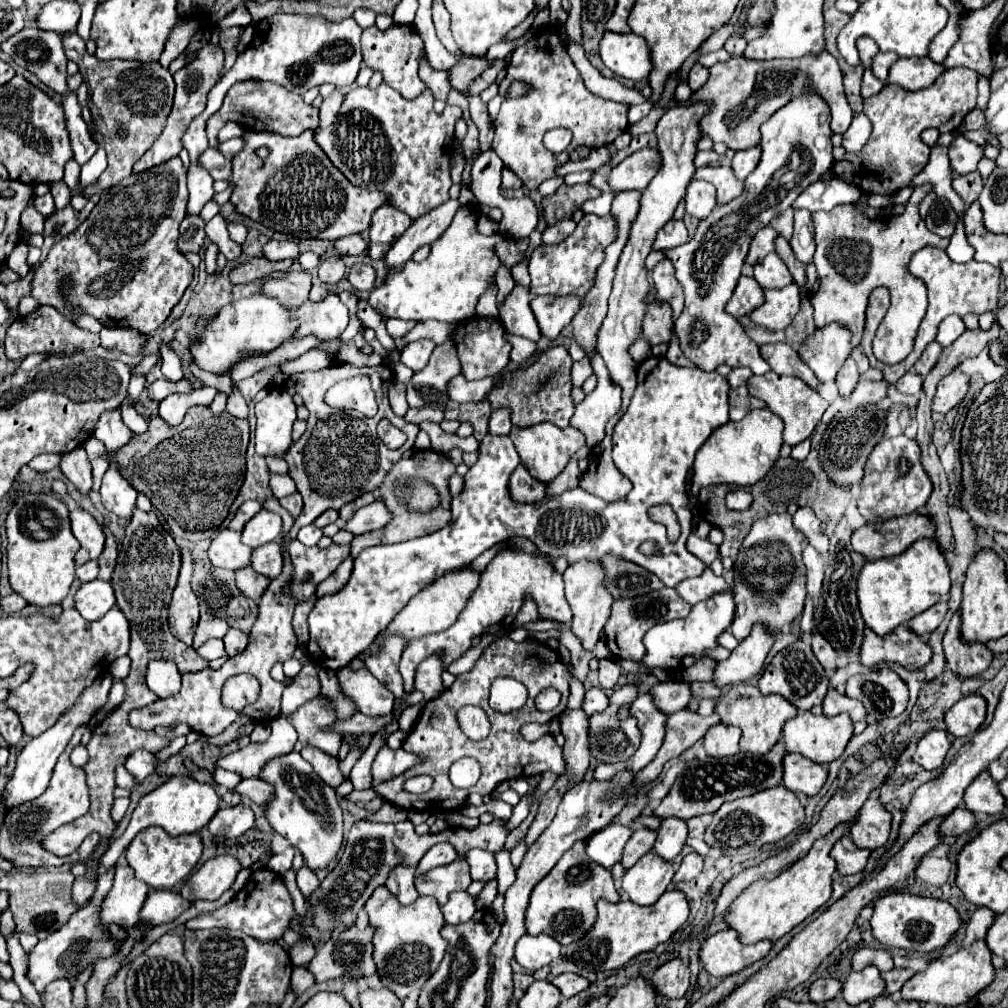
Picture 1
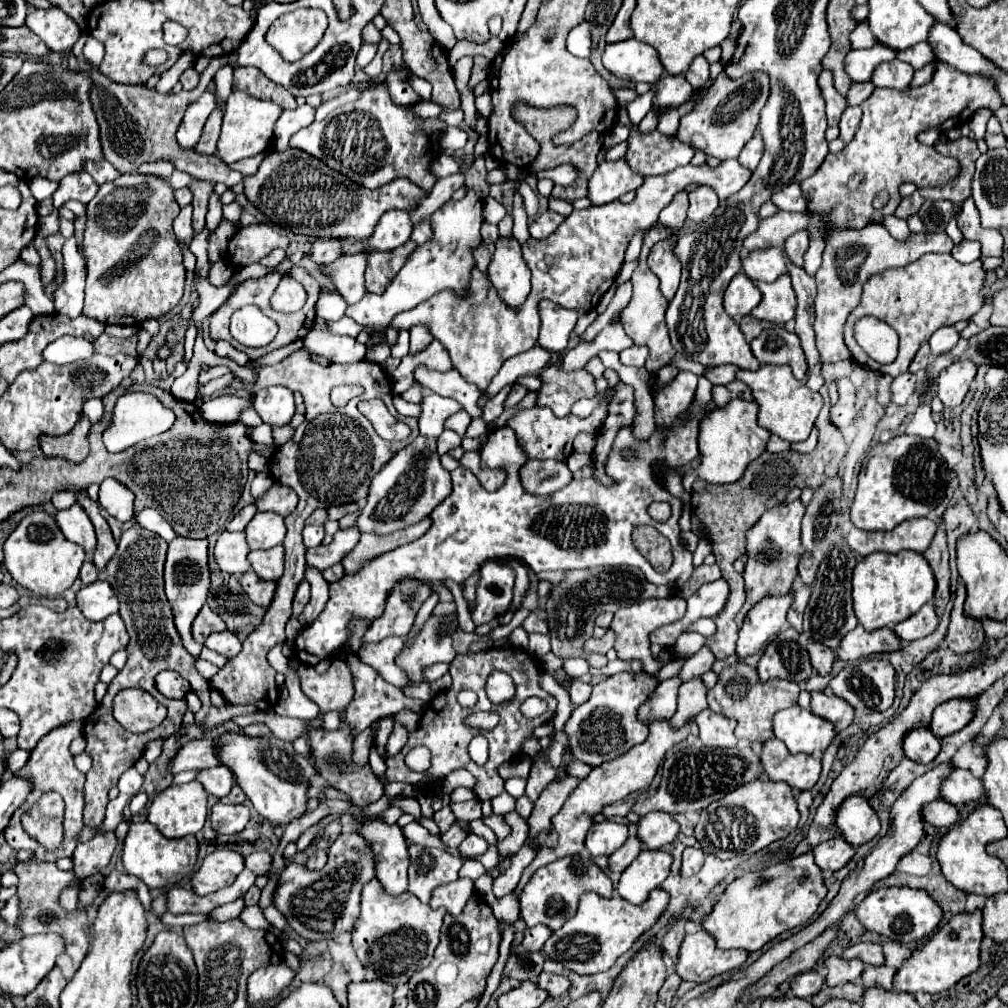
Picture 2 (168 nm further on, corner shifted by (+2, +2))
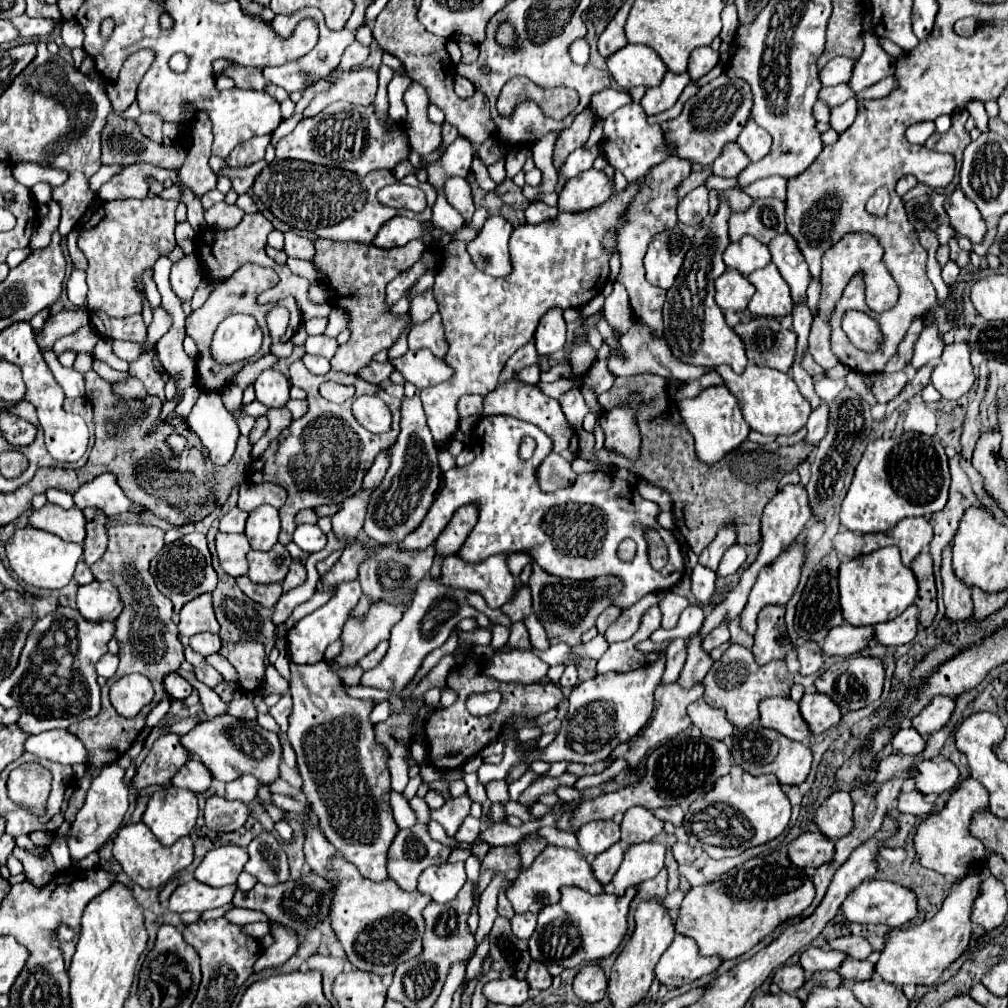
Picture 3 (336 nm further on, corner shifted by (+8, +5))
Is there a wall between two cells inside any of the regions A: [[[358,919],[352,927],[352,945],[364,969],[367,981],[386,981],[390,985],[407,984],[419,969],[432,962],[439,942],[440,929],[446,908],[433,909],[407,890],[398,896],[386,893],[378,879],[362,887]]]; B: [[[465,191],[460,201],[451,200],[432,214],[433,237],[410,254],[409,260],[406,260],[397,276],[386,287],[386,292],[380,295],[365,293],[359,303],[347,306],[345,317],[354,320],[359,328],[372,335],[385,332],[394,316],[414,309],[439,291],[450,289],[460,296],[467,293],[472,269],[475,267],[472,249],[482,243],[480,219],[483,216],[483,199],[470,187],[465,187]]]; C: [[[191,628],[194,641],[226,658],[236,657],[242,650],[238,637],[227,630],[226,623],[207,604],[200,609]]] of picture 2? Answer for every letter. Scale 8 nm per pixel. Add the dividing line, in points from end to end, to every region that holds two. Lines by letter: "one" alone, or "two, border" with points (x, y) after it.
A: one
B: one
C: two, border (226, 630), (213, 632), (203, 644)

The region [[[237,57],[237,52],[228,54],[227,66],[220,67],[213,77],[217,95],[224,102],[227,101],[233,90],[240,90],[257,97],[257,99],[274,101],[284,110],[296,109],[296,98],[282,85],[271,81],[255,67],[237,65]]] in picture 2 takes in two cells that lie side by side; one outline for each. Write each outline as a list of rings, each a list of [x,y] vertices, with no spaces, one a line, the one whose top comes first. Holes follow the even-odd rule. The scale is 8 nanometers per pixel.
[[[237,52],[227,55],[227,66],[233,70],[232,90],[249,93],[257,99],[274,101],[284,110],[296,109],[296,98],[282,85],[274,83],[255,67],[237,65],[237,57]]]
[[[223,66],[216,71],[213,82],[216,84],[216,92],[219,97],[223,99],[224,102],[230,96],[232,90],[233,81],[233,70],[232,67]]]

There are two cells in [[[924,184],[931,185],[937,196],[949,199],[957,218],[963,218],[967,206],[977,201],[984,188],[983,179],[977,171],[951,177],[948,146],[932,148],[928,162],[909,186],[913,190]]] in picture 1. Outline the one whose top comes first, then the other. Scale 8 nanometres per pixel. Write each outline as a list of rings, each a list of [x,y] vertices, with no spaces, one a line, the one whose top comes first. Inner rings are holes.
[[[937,146],[937,148],[932,148],[928,162],[922,171],[910,181],[909,186],[913,190],[924,184],[931,185],[937,196],[949,199],[953,209],[956,210],[957,218],[963,218],[967,206],[954,191],[952,180],[948,146]]]
[[[977,171],[967,175],[957,175],[953,177],[951,183],[954,191],[964,200],[965,206],[969,206],[972,202],[977,201],[984,188],[983,179]]]

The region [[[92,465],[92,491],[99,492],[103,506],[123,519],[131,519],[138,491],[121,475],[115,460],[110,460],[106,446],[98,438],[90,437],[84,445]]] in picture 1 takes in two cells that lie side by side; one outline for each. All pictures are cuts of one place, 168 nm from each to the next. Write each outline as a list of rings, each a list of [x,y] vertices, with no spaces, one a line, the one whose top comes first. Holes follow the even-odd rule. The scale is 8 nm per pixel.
[[[90,437],[84,445],[84,450],[86,450],[86,455],[88,455],[88,461],[92,465],[92,491],[99,492],[100,487],[102,487],[102,479],[105,472],[108,470],[110,458],[107,454],[106,446],[102,441],[100,442],[98,438]]]
[[[110,460],[109,464],[99,490],[103,506],[117,517],[130,520],[138,491],[121,475],[115,460]]]

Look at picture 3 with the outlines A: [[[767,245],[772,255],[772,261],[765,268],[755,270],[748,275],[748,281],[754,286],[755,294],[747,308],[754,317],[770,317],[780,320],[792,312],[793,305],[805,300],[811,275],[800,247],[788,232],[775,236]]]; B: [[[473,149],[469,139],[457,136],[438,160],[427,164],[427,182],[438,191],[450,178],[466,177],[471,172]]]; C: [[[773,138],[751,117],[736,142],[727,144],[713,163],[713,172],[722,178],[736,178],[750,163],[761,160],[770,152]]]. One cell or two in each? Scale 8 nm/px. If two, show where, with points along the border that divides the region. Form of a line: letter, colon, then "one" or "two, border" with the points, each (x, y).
A: two, border (771, 263), (776, 266), (787, 283), (793, 304)
B: one
C: two, border (736, 142), (743, 152), (750, 162)

